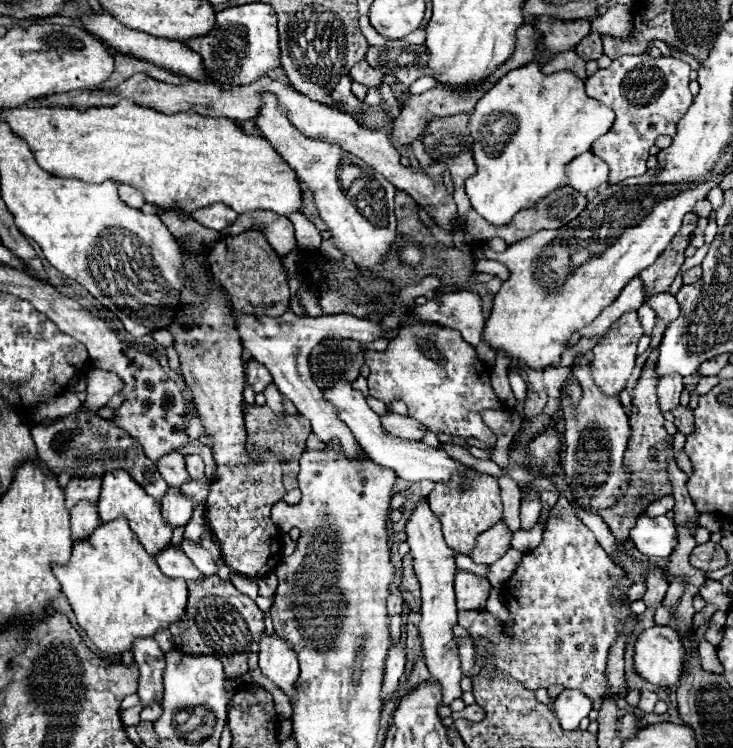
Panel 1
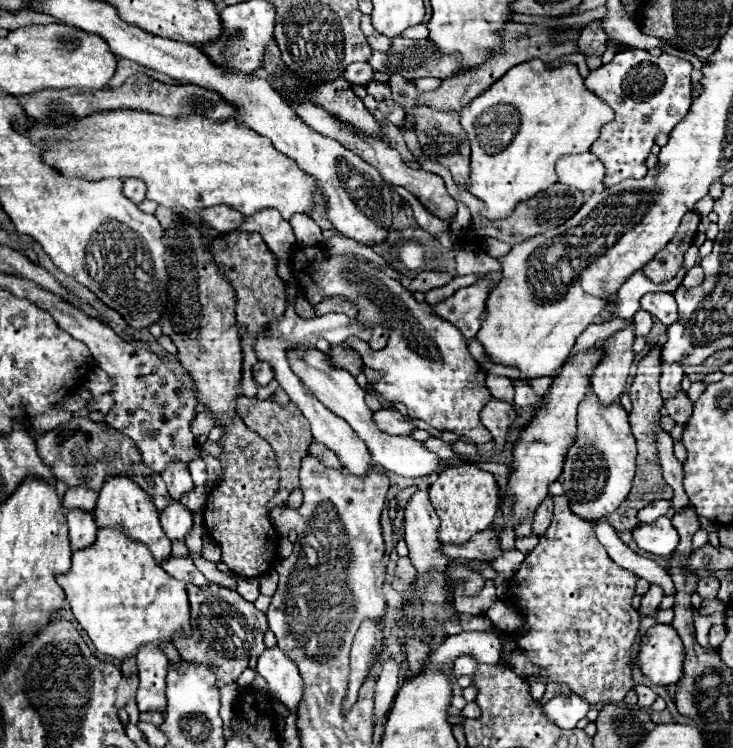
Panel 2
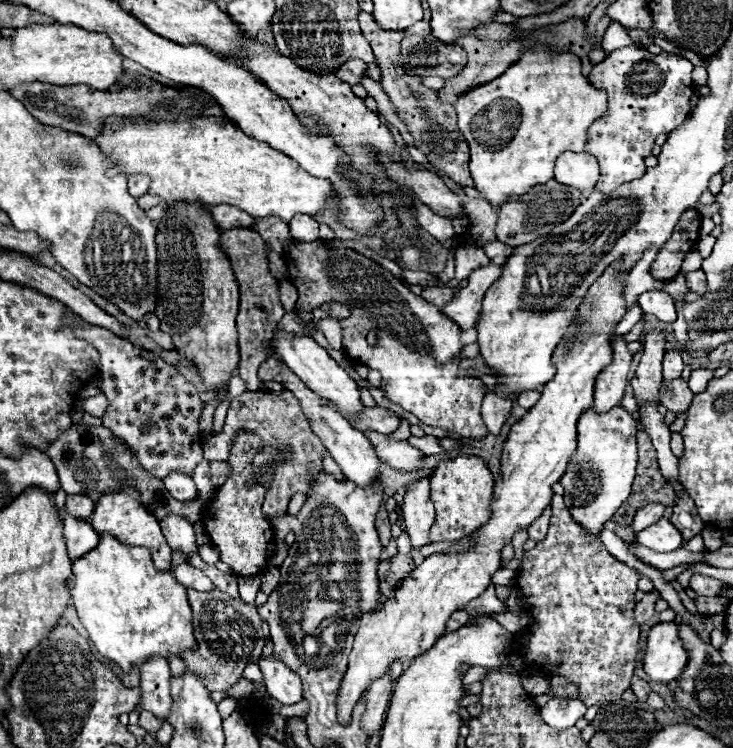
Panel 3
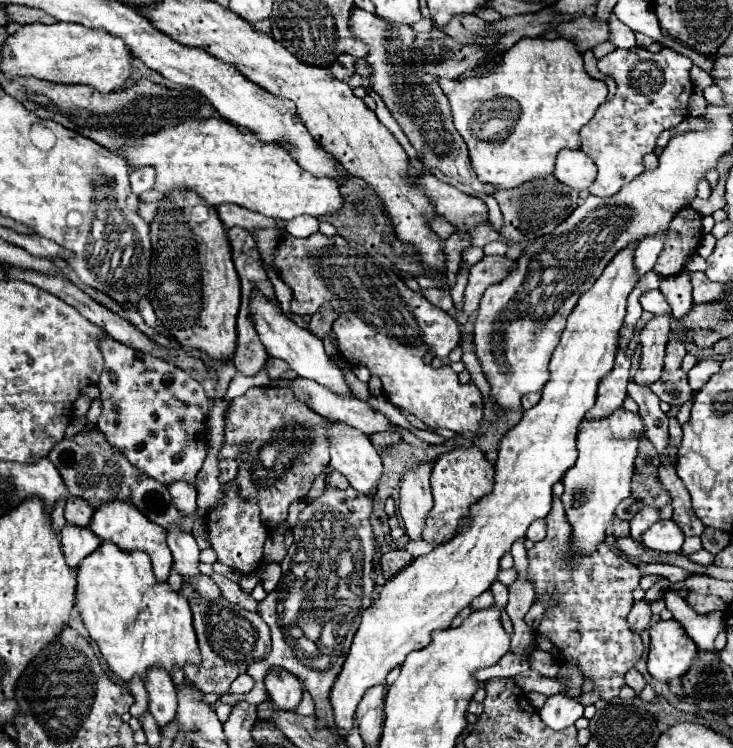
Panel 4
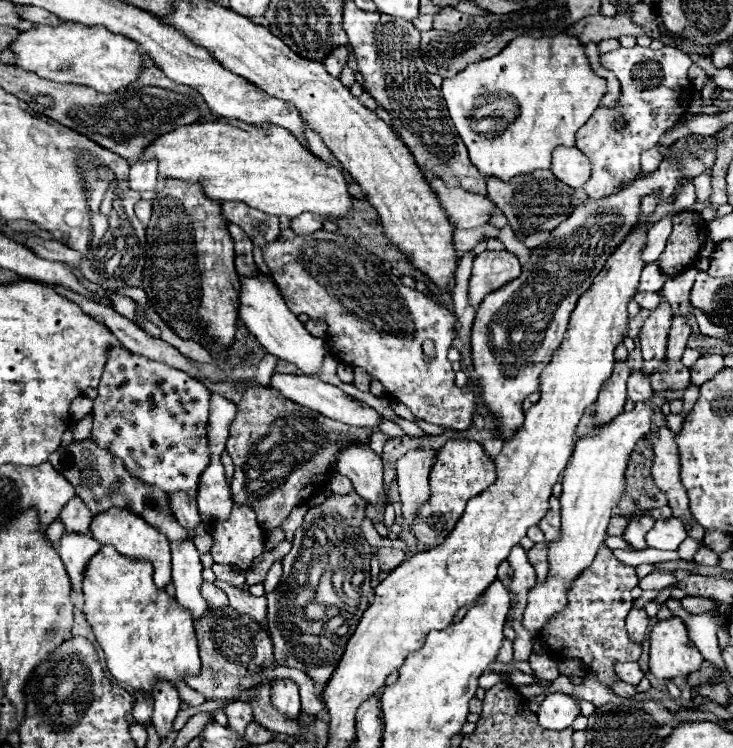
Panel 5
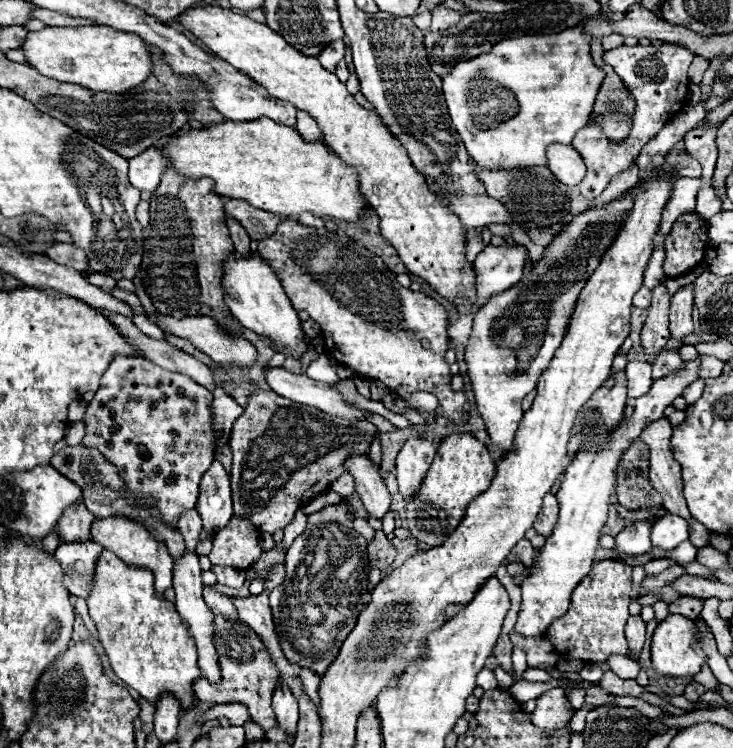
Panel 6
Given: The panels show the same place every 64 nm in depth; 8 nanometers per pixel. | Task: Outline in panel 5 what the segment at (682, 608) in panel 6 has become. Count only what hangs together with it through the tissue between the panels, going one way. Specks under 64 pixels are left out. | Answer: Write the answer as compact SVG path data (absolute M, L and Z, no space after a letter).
M686 596L686 598L680 600L680 606L682 606L686 612L702 614L702 612L708 612L708 610L714 606L714 600L704 598L704 596Z

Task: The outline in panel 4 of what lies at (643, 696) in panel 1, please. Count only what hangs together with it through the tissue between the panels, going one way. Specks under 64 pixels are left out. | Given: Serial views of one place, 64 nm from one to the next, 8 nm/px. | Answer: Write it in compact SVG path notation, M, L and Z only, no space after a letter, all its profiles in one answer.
M632 668L632 670L628 670L626 672L626 686L630 686L630 688L634 688L638 694L640 694L640 690L646 686L646 680L644 680L644 676L636 670L636 668Z

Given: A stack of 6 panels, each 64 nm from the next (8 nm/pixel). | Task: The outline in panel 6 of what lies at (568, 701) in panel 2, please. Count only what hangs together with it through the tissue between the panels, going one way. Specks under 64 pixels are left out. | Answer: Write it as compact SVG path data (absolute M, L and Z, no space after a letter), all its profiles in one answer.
M564 688L546 690L542 696L536 698L536 708L532 712L532 724L538 728L564 728L566 722L572 718L572 708L566 702Z

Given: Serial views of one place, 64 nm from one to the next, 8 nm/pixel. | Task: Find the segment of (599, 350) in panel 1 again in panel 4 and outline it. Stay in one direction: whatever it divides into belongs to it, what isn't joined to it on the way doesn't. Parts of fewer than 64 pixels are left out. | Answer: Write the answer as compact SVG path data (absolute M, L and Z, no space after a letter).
M624 352L616 354L616 362L612 372L600 382L598 396L594 408L590 408L584 416L584 420L600 420L608 418L614 410L622 408L622 402L626 400L626 384L630 380L630 356Z

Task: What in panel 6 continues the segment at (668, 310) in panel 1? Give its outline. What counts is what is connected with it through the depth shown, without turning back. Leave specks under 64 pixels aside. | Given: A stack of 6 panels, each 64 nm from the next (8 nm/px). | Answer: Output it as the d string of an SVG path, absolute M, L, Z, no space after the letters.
M642 286L634 296L634 306L636 308L650 308L650 302L652 302L652 292L646 286Z

